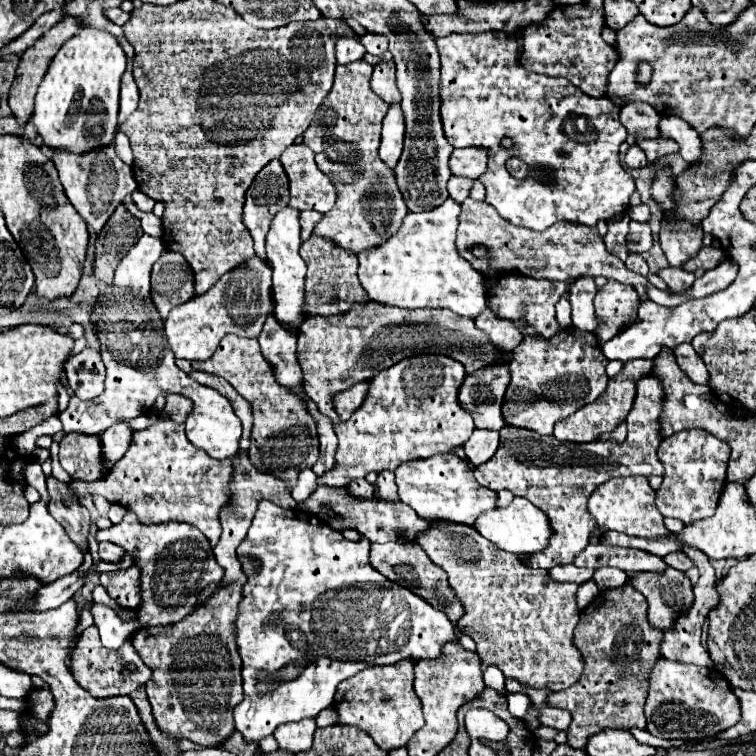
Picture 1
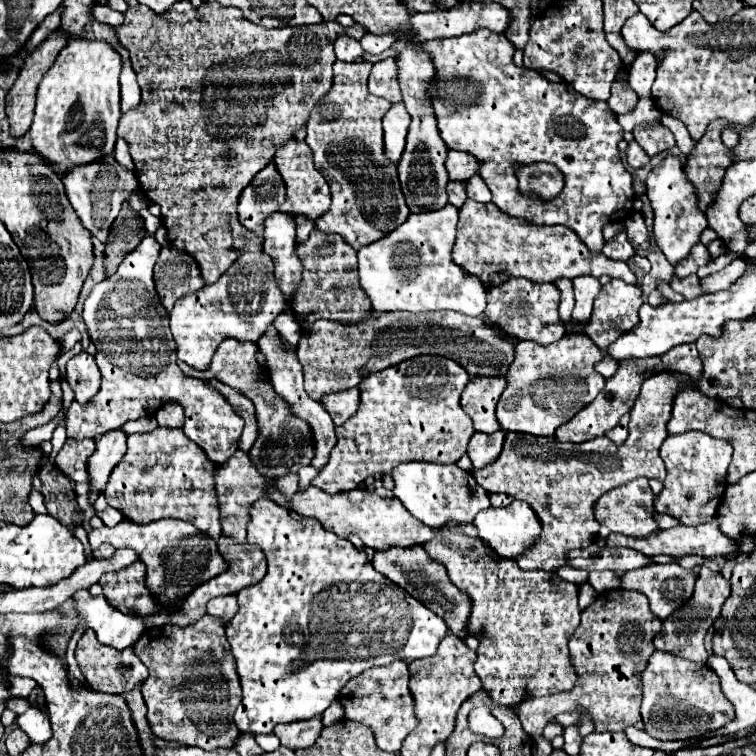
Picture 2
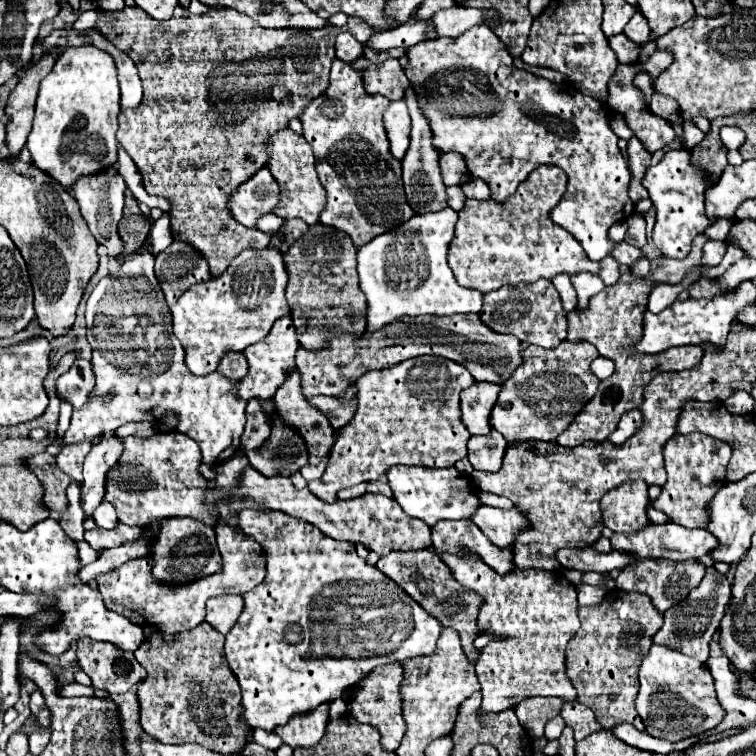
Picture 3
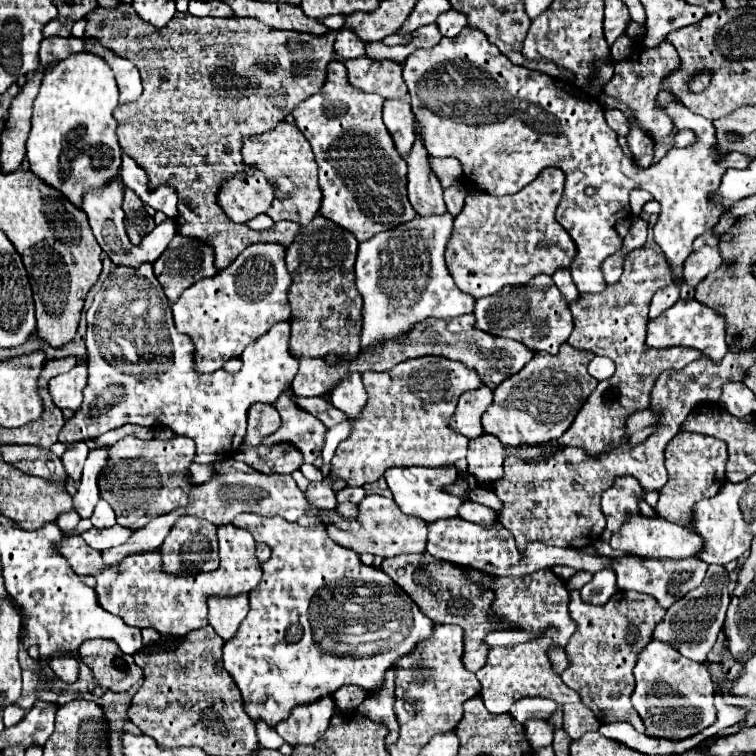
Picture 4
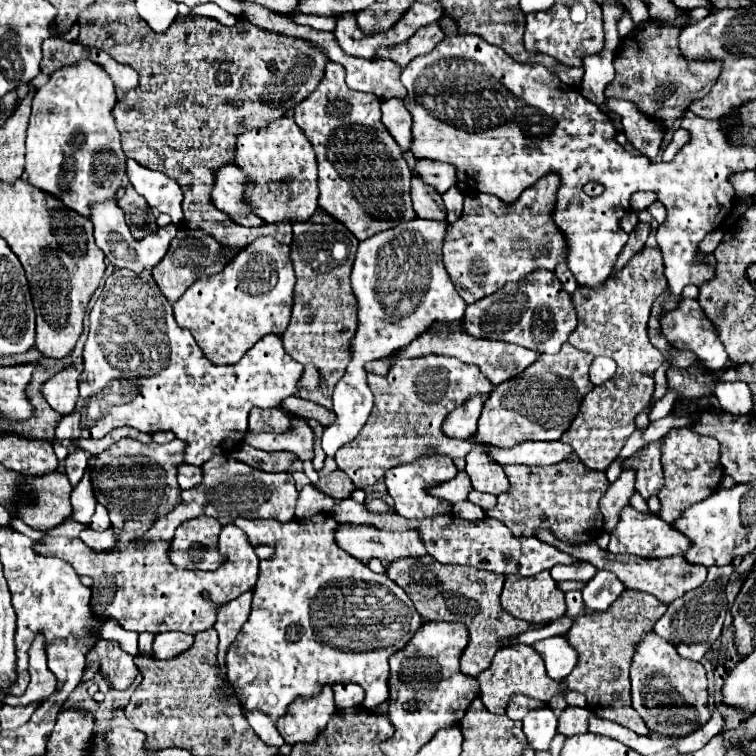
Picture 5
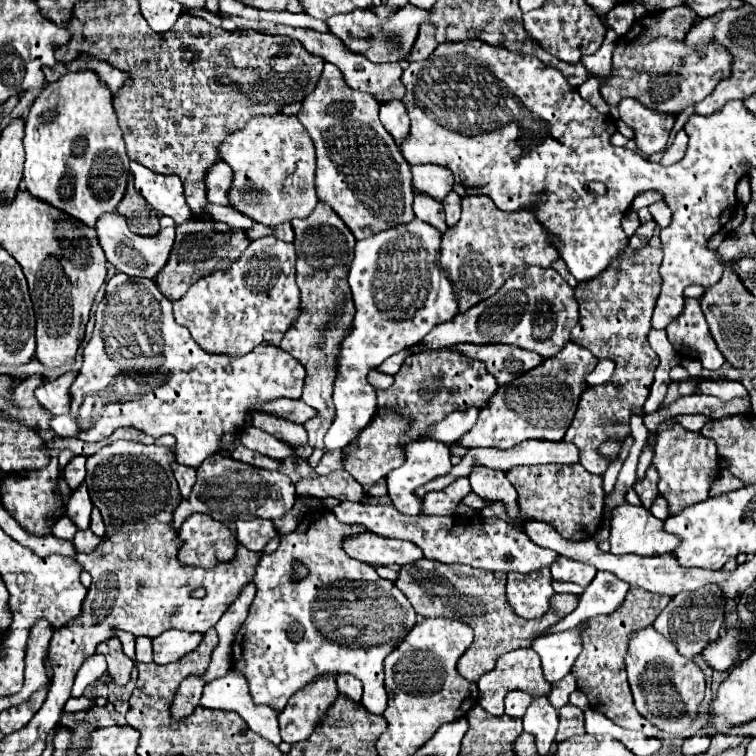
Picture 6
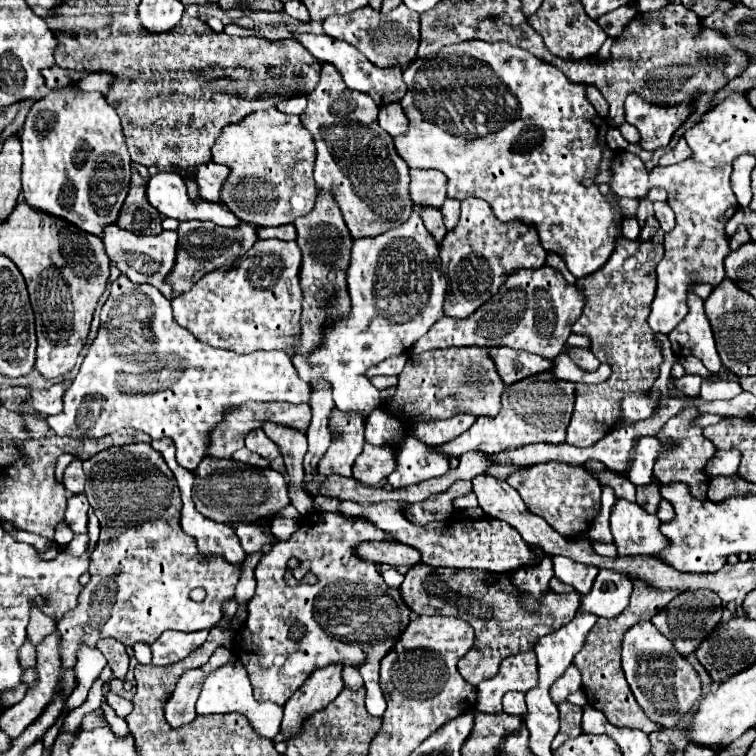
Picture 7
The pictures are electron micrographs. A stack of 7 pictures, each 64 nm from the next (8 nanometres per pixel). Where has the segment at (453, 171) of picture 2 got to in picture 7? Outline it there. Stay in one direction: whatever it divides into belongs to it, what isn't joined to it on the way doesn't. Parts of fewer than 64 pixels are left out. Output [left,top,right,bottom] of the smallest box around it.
[410,170,448,206]

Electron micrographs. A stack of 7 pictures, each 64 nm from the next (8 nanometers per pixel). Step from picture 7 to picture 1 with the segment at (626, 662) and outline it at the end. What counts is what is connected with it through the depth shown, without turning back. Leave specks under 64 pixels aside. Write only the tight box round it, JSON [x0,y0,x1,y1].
[644,658,740,740]

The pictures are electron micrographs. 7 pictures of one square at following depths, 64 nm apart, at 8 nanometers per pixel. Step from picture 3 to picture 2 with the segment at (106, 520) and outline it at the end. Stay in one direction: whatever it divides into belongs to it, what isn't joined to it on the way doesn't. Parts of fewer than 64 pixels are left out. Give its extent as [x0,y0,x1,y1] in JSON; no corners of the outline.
[98,508,124,526]

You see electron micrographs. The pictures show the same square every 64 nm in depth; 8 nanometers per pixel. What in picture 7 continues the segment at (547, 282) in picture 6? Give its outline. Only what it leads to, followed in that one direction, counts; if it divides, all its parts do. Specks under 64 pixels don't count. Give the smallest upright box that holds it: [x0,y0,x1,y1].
[410,266,584,360]

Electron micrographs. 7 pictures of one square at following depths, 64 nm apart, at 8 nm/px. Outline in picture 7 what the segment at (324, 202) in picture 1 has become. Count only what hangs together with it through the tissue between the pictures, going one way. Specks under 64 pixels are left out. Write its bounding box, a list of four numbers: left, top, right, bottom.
[212,108,316,226]

